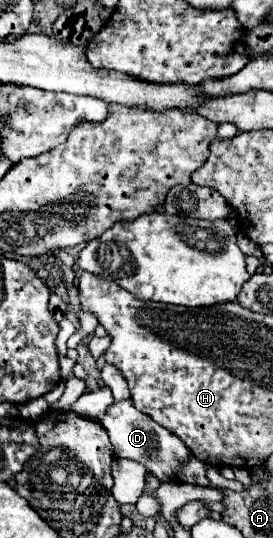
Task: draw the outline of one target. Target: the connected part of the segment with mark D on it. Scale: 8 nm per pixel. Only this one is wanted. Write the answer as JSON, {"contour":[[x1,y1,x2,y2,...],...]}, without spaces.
{"contour":[[118,401,118,403,110,405,100,423,108,431,110,443,114,445,114,451,118,457,126,457,126,459,142,463,148,471,152,471,162,481,172,481,174,473,190,457,188,447,180,439,176,439,176,435,172,435,168,429,162,429,148,415,140,413,132,405,132,401]]}

